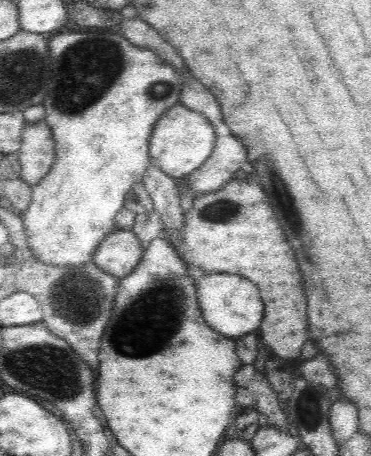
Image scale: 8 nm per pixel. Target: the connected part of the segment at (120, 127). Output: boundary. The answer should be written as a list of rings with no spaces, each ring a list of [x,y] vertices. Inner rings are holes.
[[[94,30],[94,32],[66,32],[66,34],[58,34],[58,36],[49,38],[47,45],[51,64],[51,77],[49,78],[47,94],[42,101],[42,105],[45,108],[45,117],[43,119],[51,128],[53,141],[55,142],[55,161],[42,180],[39,180],[35,185],[30,185],[29,205],[21,218],[27,231],[28,248],[32,250],[38,261],[58,267],[72,267],[91,261],[92,254],[96,252],[100,242],[108,234],[112,234],[116,230],[115,219],[117,212],[120,212],[120,209],[124,207],[124,198],[126,198],[130,188],[134,184],[138,184],[138,181],[141,180],[144,172],[146,172],[146,168],[150,165],[149,140],[152,128],[155,127],[156,120],[164,114],[164,111],[179,102],[181,78],[178,71],[171,64],[164,62],[156,52],[145,48],[136,48],[134,44],[128,42],[127,38],[120,36],[120,34],[114,34],[114,32],[100,32],[100,30]],[[94,42],[116,42],[116,52],[112,52],[108,48],[100,52],[100,48],[96,48]]]

